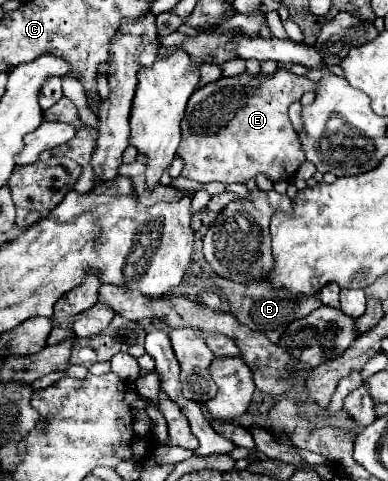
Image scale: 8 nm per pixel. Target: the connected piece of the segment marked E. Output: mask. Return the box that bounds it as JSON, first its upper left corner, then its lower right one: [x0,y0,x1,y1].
[177,65,319,183]

